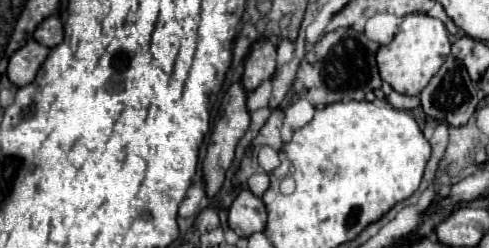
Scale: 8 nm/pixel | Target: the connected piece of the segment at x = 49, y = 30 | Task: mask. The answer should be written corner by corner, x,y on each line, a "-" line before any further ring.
47,17
33,33
37,43
43,43
45,47
55,47
63,41
63,23
57,17

